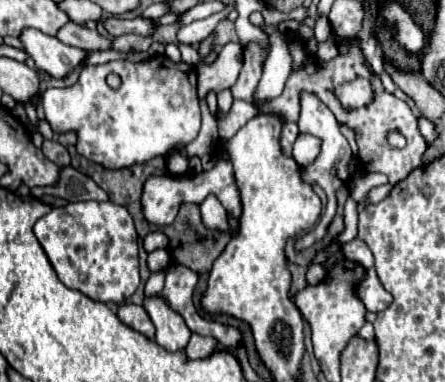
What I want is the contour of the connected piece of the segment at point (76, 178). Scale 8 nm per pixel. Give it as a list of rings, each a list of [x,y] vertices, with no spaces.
[[[73,166],[59,168],[59,180],[53,186],[31,188],[31,194],[35,198],[41,198],[43,194],[53,194],[69,202],[79,202],[79,200],[99,200],[101,202],[109,198],[107,192],[103,192],[89,176],[75,170]]]

